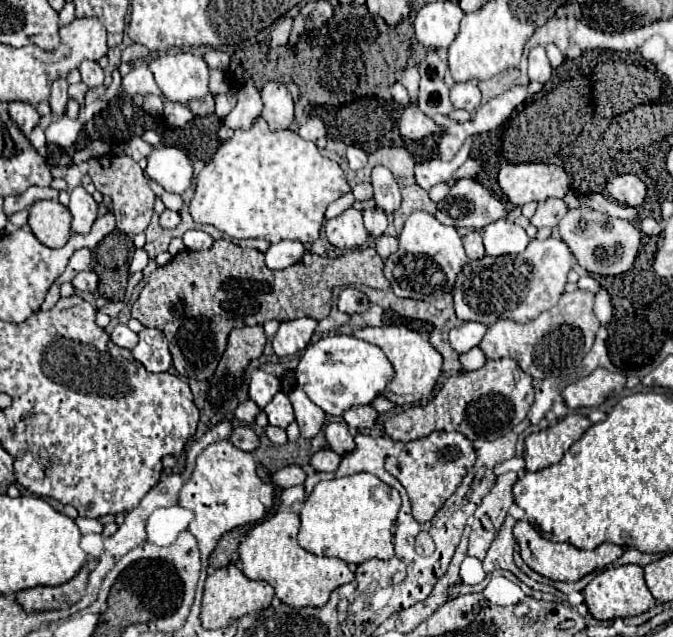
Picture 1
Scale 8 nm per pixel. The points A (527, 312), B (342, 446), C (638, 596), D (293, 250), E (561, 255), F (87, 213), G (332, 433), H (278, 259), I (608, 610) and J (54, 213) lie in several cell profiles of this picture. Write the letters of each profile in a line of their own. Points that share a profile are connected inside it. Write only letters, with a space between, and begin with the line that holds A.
A E
B G
C I
D H
F
J

